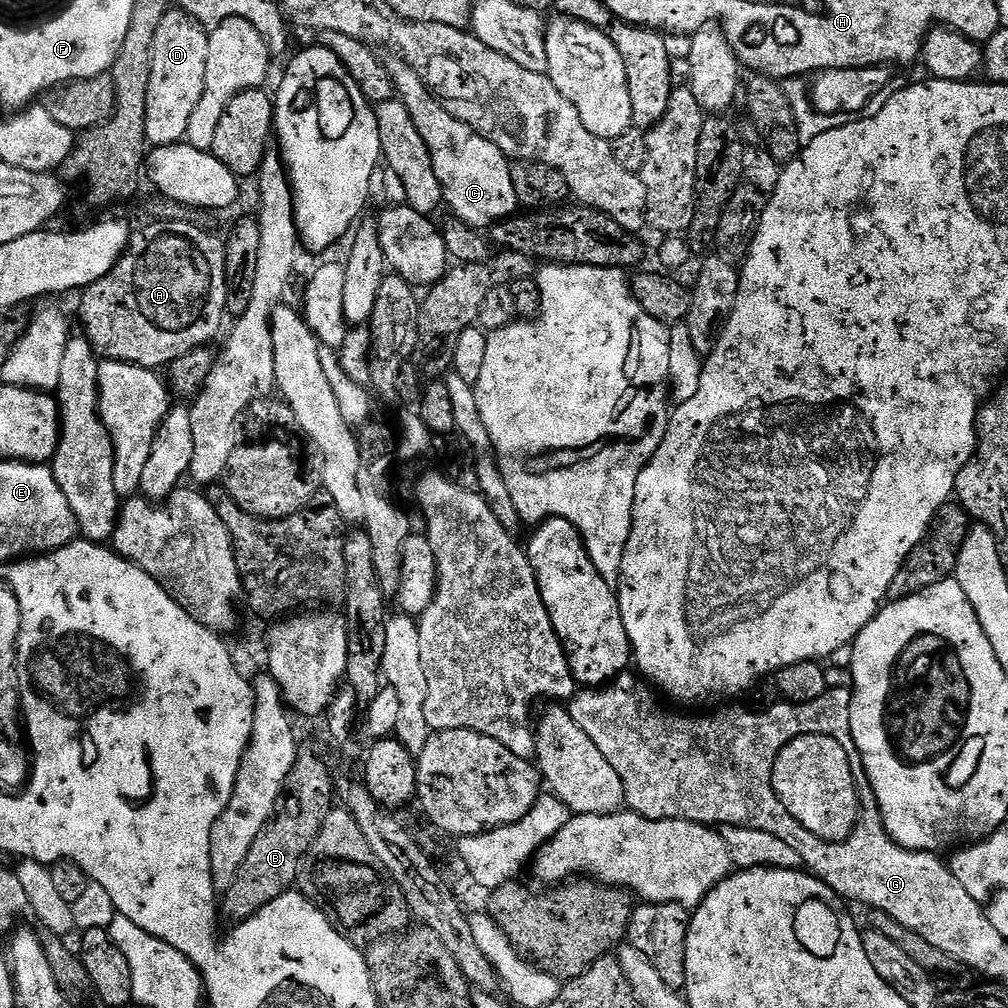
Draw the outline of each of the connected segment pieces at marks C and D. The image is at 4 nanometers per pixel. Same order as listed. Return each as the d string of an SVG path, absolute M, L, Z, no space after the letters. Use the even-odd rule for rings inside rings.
M392 59L386 65L393 80L395 95L404 103L406 110L410 110L410 118L414 118L414 126L418 126L418 134L422 134L426 150L430 150L434 174L438 174L447 208L453 211L451 213L457 219L481 230L489 229L498 221L513 215L519 203L509 157L492 140L478 134L466 122L454 118L454 114L444 108L443 103L406 61Z
M170 10L154 34L152 69L146 106L147 143L152 146L179 144L187 137L190 114L198 106L204 93L204 63L208 53L209 33L187 11Z

